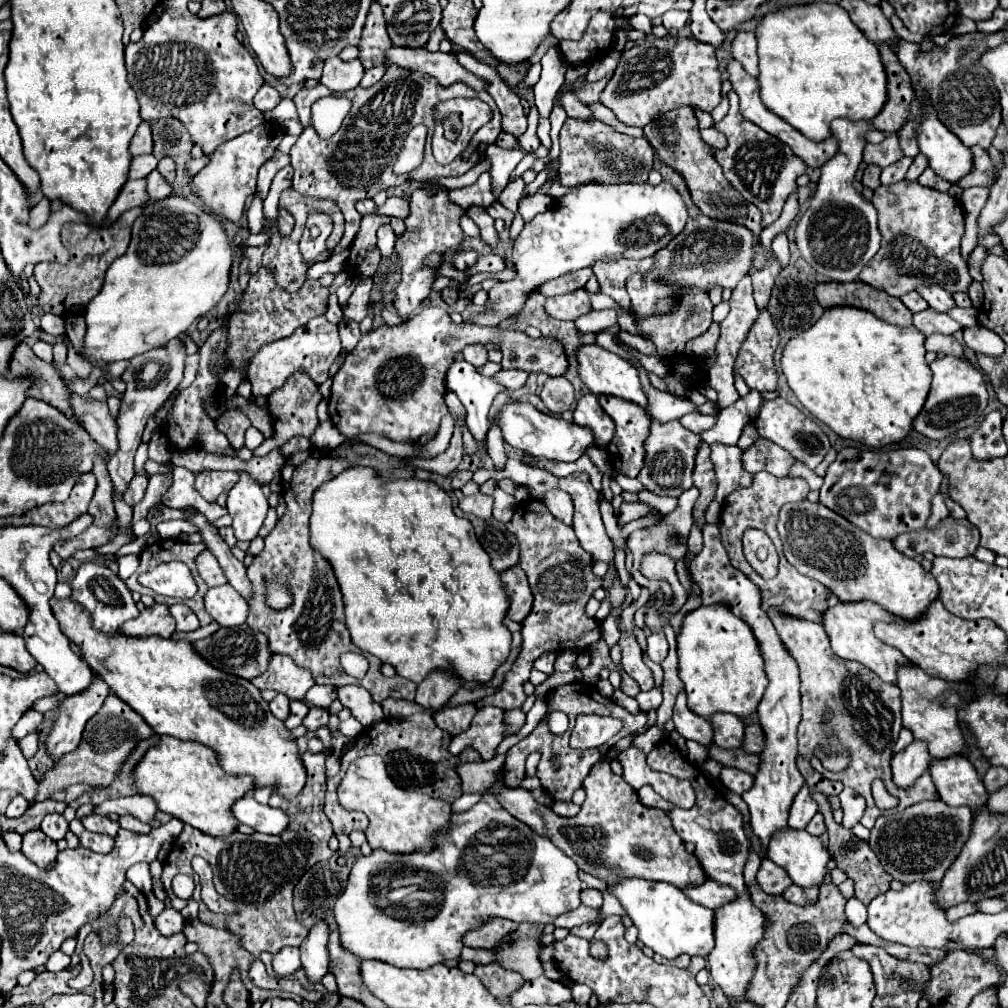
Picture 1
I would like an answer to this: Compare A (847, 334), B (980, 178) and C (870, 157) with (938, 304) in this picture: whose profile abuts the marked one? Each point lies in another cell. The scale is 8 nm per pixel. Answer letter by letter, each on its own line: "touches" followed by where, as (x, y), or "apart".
A: apart
B: apart
C: apart

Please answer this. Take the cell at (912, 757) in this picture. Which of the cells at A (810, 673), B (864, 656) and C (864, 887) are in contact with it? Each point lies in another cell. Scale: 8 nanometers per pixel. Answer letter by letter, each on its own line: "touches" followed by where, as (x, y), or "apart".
A: touches (894, 780)
B: apart
C: apart

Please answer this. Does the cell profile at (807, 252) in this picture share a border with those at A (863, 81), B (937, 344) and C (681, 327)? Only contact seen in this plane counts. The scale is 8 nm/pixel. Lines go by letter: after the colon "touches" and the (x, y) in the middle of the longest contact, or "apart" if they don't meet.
A: touches (845, 118)
B: apart
C: apart

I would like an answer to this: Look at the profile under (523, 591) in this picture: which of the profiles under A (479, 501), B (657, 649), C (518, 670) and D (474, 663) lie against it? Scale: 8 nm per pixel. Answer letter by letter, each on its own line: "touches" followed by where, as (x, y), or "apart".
A: apart
B: apart
C: touches (530, 591)
D: touches (506, 593)

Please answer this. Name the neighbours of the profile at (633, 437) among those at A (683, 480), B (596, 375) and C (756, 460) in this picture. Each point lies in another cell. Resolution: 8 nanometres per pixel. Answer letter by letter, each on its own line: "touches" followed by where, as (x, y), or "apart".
A: touches (644, 448)
B: touches (623, 399)
C: apart

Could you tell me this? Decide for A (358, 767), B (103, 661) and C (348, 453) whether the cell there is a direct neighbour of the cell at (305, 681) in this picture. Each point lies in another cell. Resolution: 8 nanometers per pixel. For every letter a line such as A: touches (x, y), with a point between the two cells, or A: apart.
A: apart
B: touches (254, 686)
C: touches (298, 663)

